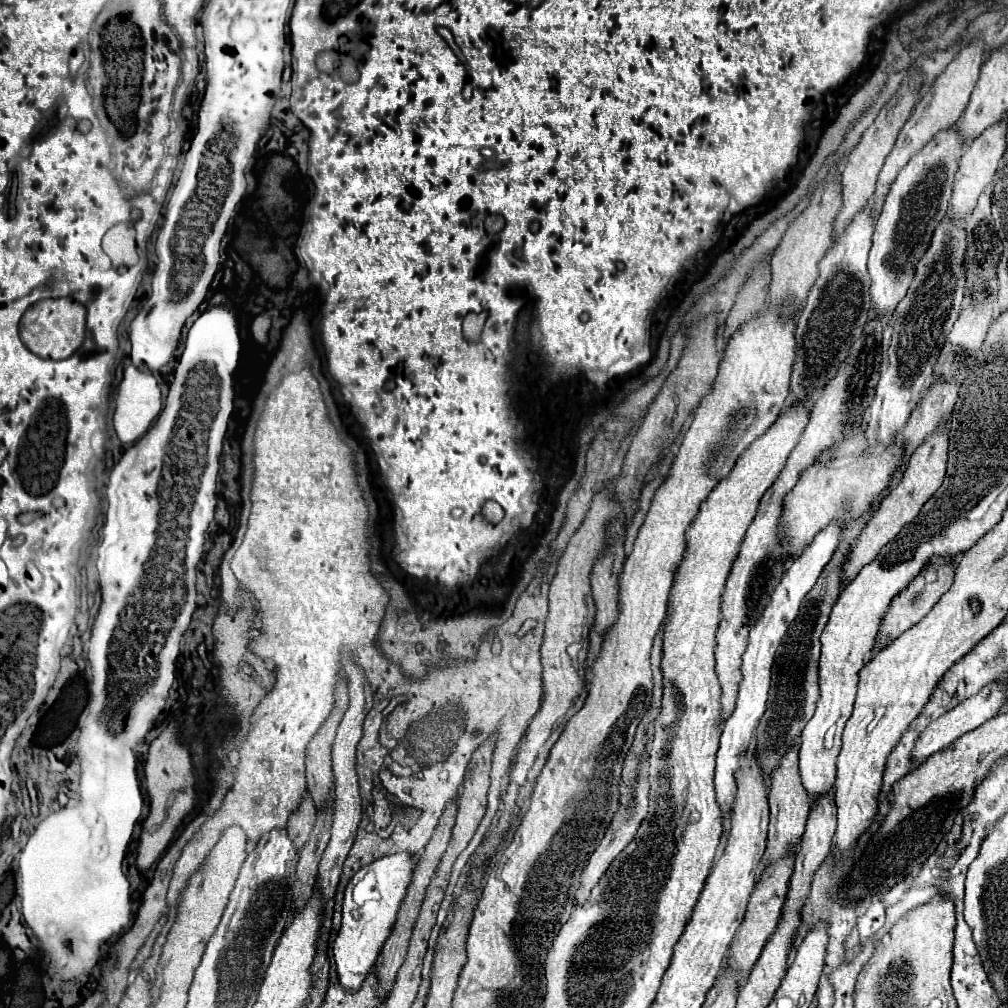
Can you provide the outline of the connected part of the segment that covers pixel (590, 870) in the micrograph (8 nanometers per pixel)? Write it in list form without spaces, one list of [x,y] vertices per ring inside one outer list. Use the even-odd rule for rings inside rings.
[[[644,758],[642,766],[640,766],[638,784],[636,784],[636,788],[634,788],[634,806],[628,806],[628,808],[626,808],[626,804],[622,804],[622,806],[618,808],[618,812],[614,814],[612,824],[606,828],[604,838],[600,840],[598,848],[594,850],[594,854],[592,854],[590,860],[588,860],[588,866],[586,866],[584,872],[582,872],[582,884],[580,884],[580,888],[578,888],[578,892],[576,892],[576,900],[574,900],[576,906],[586,902],[586,898],[588,898],[590,892],[592,892],[592,888],[598,884],[600,876],[602,876],[602,874],[606,872],[606,868],[610,866],[612,858],[614,858],[614,856],[630,842],[630,838],[636,834],[636,830],[638,830],[638,826],[640,826],[640,820],[646,816],[646,812],[648,812],[648,760]]]

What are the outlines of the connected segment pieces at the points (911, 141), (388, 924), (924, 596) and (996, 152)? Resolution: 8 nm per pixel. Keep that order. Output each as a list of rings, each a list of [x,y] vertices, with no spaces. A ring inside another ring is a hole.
[[[974,42],[970,46],[966,46],[950,64],[948,68],[936,78],[934,86],[922,96],[922,100],[916,104],[914,108],[914,114],[908,118],[908,122],[904,124],[904,128],[900,130],[898,134],[898,140],[892,148],[892,152],[888,154],[886,162],[884,162],[884,168],[878,176],[878,184],[876,184],[876,192],[874,192],[874,198],[872,198],[872,206],[870,206],[870,216],[876,218],[880,212],[882,212],[882,206],[884,206],[884,200],[890,192],[890,186],[892,182],[896,180],[898,172],[908,164],[908,160],[920,152],[938,132],[942,130],[950,130],[956,126],[956,122],[960,120],[962,112],[966,110],[966,104],[970,100],[970,94],[972,94],[972,88],[978,80],[978,74],[980,74],[980,64],[982,64],[984,56],[982,56],[982,42]]]
[[[392,854],[384,856],[364,868],[360,868],[348,882],[344,892],[344,910],[342,910],[342,926],[338,930],[338,936],[334,940],[332,952],[336,960],[336,972],[340,978],[340,984],[354,992],[364,982],[368,970],[374,966],[384,940],[388,938],[396,914],[400,908],[400,902],[406,894],[406,888],[412,878],[412,868],[416,860],[410,854]]]
[[[932,560],[926,570],[922,570],[914,582],[910,582],[908,590],[904,590],[902,594],[894,596],[894,602],[890,604],[890,610],[884,616],[884,622],[880,626],[880,634],[878,640],[882,642],[892,642],[894,638],[898,638],[898,634],[902,634],[902,630],[908,630],[910,626],[918,624],[930,610],[932,606],[940,600],[940,596],[950,588],[950,582],[954,578],[954,568],[952,568],[954,560]]]
[[[1002,120],[1002,124],[984,130],[964,152],[964,156],[960,158],[960,168],[954,176],[954,192],[952,192],[952,200],[950,200],[950,222],[964,222],[976,208],[980,194],[984,192],[984,188],[992,182],[992,176],[998,170],[998,162],[1006,150],[1006,142],[1004,142],[1004,134],[1006,134],[1006,120]]]

